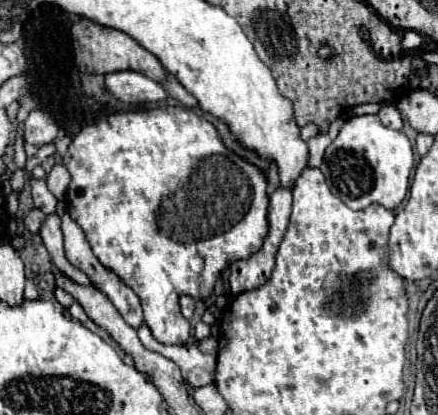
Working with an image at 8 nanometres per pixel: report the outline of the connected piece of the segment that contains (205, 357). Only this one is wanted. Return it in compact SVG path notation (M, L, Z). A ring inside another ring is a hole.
M145 324L139 328L139 340L147 350L157 352L157 354L173 360L181 368L183 380L189 386L197 388L197 386L215 384L215 368L217 368L215 356L199 352L197 346L167 346L167 344L161 344L151 336L151 330Z

